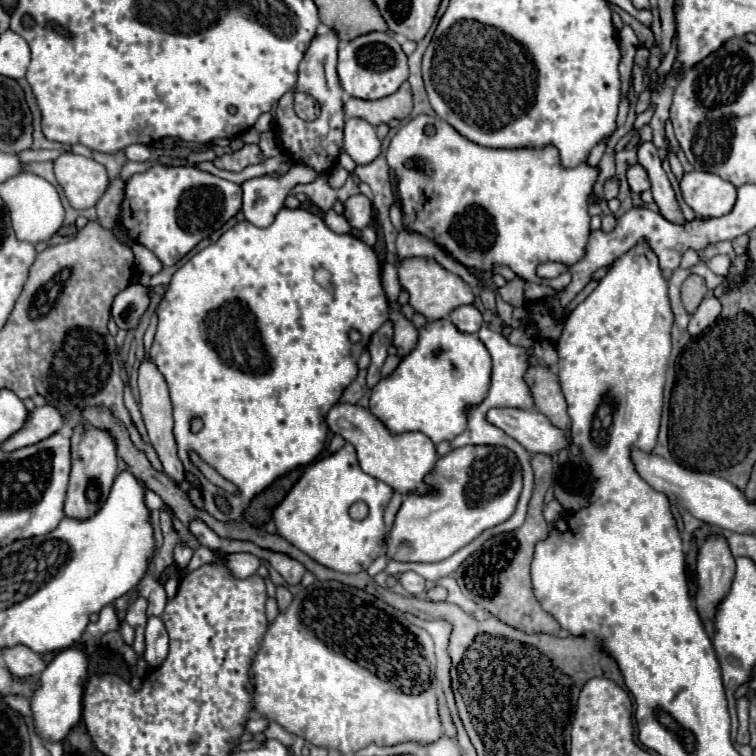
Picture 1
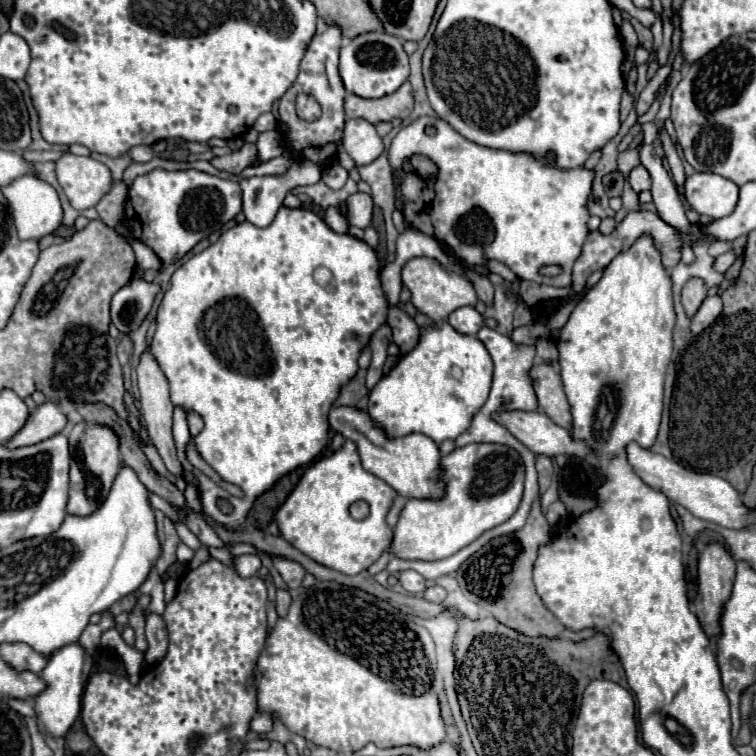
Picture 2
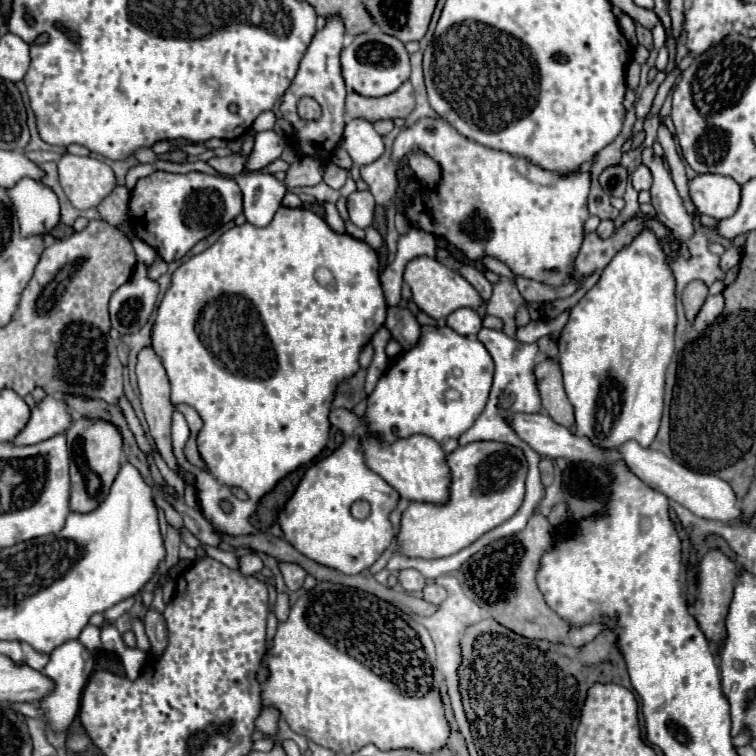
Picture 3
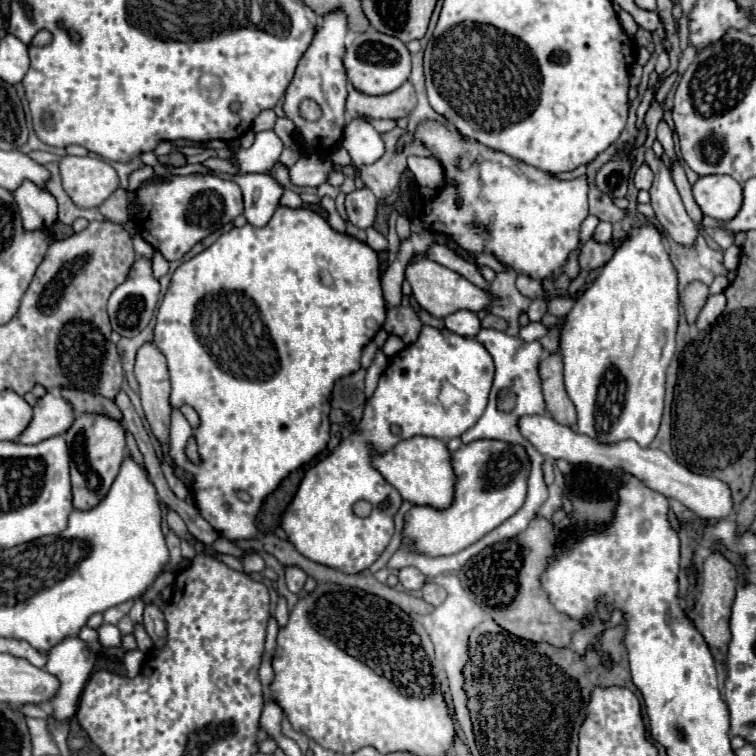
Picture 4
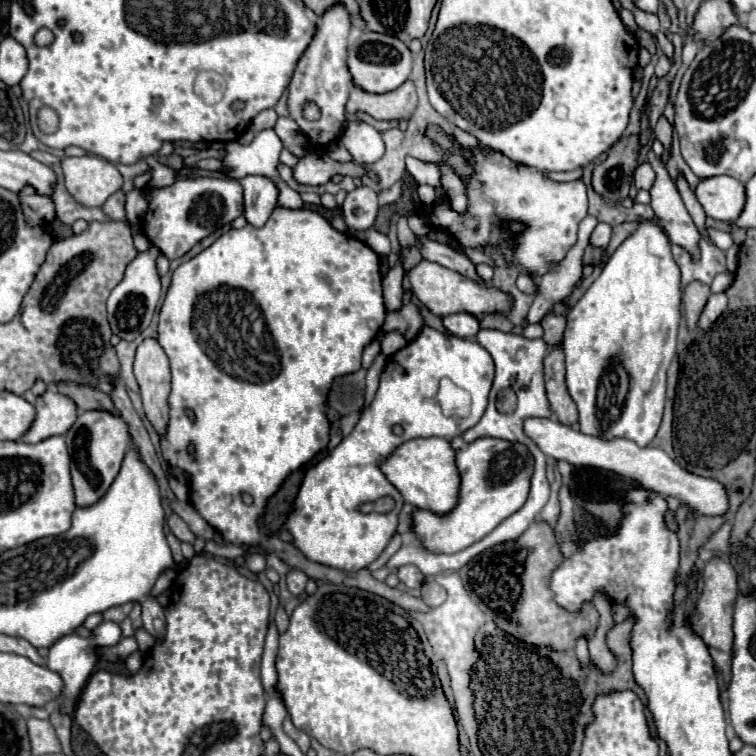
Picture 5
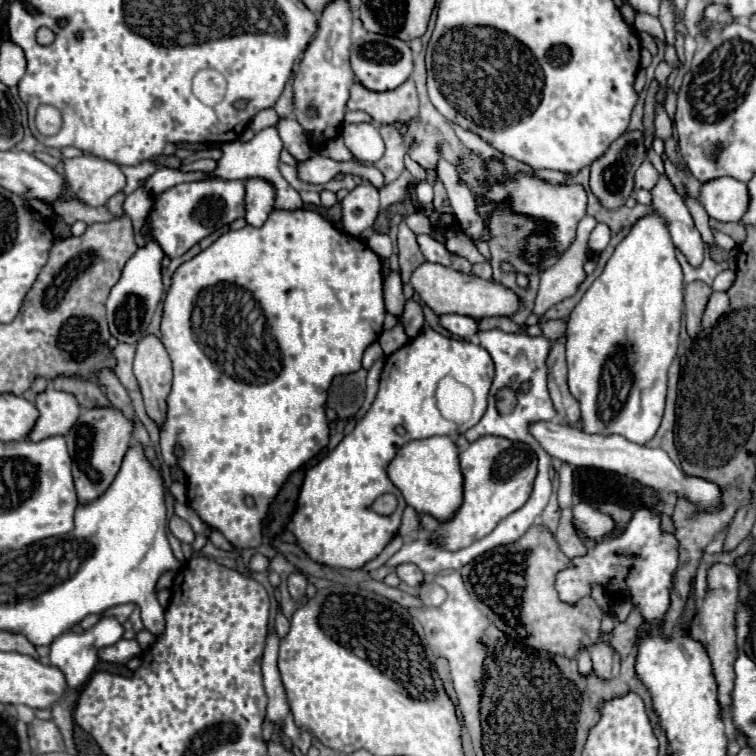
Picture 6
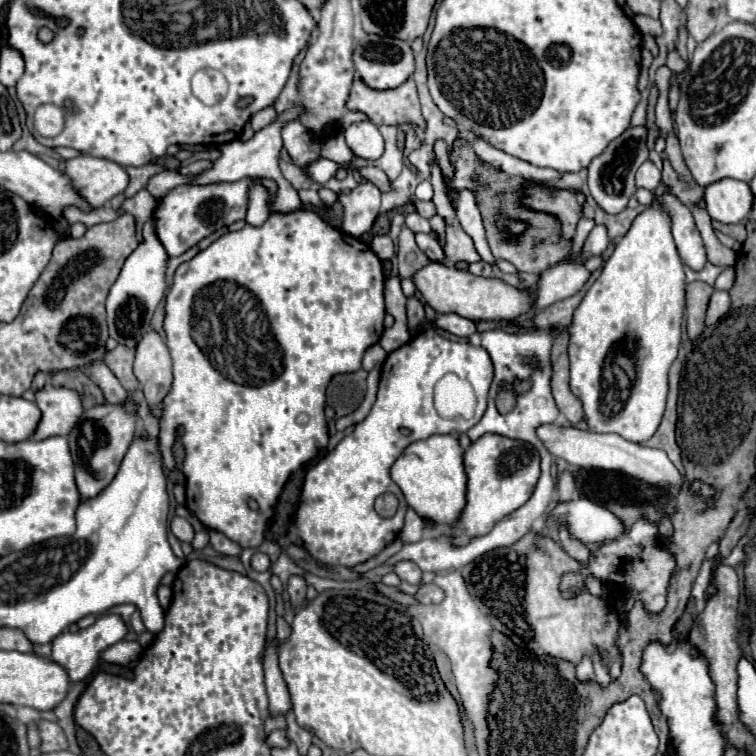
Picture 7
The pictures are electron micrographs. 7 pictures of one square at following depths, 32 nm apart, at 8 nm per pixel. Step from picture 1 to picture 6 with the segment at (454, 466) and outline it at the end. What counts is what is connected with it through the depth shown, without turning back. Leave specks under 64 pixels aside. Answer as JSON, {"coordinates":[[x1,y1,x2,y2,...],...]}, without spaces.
{"coordinates":[[482,436,472,442,468,450,460,452,460,470,464,476,464,498,454,516,448,520,438,520,430,514,418,514,420,530,430,534,432,544,448,552,456,552,484,538,500,520,524,506,536,476,536,456,522,442,512,442,498,436]]}

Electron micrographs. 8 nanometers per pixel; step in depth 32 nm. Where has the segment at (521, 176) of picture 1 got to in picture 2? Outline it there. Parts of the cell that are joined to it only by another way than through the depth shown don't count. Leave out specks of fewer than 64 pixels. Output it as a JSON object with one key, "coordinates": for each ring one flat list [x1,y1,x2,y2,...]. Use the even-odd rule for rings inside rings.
{"coordinates":[[420,116,394,136,392,146,388,150,388,160,394,170,400,172,400,192,404,198,404,220,410,228,420,230,440,244,448,246,454,256,466,266,482,266,488,268,490,260,498,260,506,264,518,278,550,284,556,288,570,286,572,264,582,252,584,240,588,236,588,208,586,200,592,190,594,170,584,166,562,170,554,166,554,152,546,152,544,158,536,158,530,152,508,152,508,150,492,150,470,142,460,136,446,120,436,116],[422,154,430,158,438,172,432,178,422,178,416,172,406,172,404,162,410,156],[544,264,560,264,564,270,554,278,540,276,538,270]]}

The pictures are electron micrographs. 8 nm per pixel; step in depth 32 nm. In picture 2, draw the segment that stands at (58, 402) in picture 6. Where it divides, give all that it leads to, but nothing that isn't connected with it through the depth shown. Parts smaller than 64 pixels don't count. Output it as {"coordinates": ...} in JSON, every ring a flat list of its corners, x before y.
{"coordinates":[[44,402,42,406,36,406,36,410,30,414,24,428,12,440,8,440,6,448,12,450,12,448,20,448,20,446,38,444,40,440,46,440,48,436,54,436,56,432,60,432,66,426,66,422,68,420,62,414,58,404]]}

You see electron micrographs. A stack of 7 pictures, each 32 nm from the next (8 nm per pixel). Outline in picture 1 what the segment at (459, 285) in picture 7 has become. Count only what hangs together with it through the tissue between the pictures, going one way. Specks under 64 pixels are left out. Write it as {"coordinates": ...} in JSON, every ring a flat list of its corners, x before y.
{"coordinates":[[398,258,396,260,398,266,398,280,400,286,410,294,410,306,426,316,428,320,440,320,446,314,450,314,454,308,462,306,462,304,470,304,474,300,472,288,456,274,448,272,444,266,440,266,434,258]]}

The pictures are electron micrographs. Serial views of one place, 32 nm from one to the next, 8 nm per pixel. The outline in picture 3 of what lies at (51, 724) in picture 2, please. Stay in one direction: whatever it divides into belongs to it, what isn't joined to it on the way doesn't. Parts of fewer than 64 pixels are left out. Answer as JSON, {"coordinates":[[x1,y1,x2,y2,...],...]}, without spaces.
{"coordinates":[[70,640,66,644,58,646,50,654,50,660,48,660,48,664,46,664,46,668,42,672,44,672,44,676,48,676,54,682,54,688,50,690,48,696,44,696,44,698,38,700,38,708,44,712,42,720,54,732,66,732,68,726,72,724,72,720,78,716,80,696,82,696,82,690,84,690,84,686,86,686,86,682,90,678,92,666,94,666,92,654,78,640]]}

